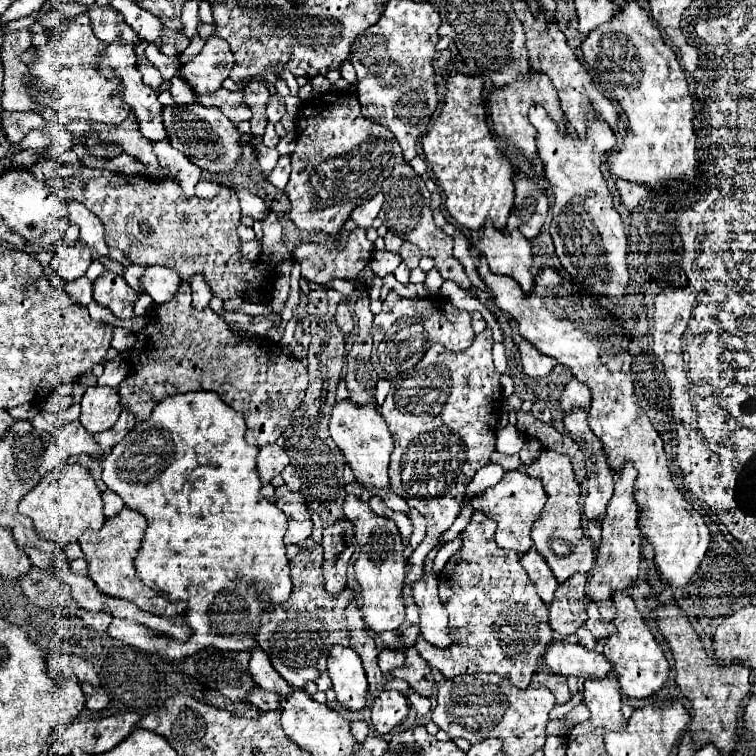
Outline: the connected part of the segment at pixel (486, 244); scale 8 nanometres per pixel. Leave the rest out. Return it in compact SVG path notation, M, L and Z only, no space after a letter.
M491 226L479 230L479 254L489 262L493 274L505 274L519 282L525 294L531 294L535 288L535 270L533 270L533 248L519 230L511 234L499 232Z

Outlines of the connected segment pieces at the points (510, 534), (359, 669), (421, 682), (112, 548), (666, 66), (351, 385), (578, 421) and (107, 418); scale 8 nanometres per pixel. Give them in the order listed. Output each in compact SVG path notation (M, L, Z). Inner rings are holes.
M511 470L511 472L505 472L505 476L501 478L501 482L497 486L487 488L483 494L473 496L471 506L473 506L473 510L483 512L497 522L495 542L499 548L507 548L507 550L515 550L517 554L523 554L533 546L531 536L529 536L531 522L541 514L545 500L547 500L545 490L537 480L533 480L525 472Z
M337 648L327 658L327 672L333 680L337 702L347 712L359 712L367 704L369 682L365 678L363 664L351 648Z
M409 646L405 650L405 666L403 668L395 668L393 676L409 682L409 686L419 696L425 696L425 698L431 696L431 690L433 690L433 684L435 684L435 676L433 676L433 670L431 670L429 662L419 656L415 646Z
M123 506L117 516L107 518L103 528L85 530L77 542L83 550L83 556L85 556L87 566L89 566L89 578L95 582L95 586L103 594L117 596L117 598L127 598L127 600L135 602L141 610L147 610L147 612L153 612L153 614L159 614L159 616L177 616L179 612L183 614L185 604L169 602L163 594L145 586L135 574L133 558L139 550L139 542L141 542L143 534L145 534L145 518L139 510L131 510L129 506Z
M635 2L627 4L615 18L599 30L593 30L581 44L585 68L591 74L593 82L601 88L601 92L617 102L617 106L625 112L629 118L625 142L621 148L611 154L607 160L609 172L617 178L623 178L633 184L641 186L655 186L655 184L667 184L673 180L691 182L695 178L695 130L693 130L693 118L695 118L695 100L689 94L689 84L685 78L683 68L679 66L679 60L671 46L667 46L661 38L659 28L653 24L653 20L647 16L647 12L637 6Z
M357 340L349 354L347 354L347 390L349 390L349 400L357 406L367 406L367 404L377 404L375 402L375 384L379 376L373 370L371 364L371 340Z
M575 410L573 414L567 414L565 428L571 432L571 438L579 444L587 458L587 496L583 512L587 520L599 522L613 494L613 470L607 464L603 444L587 424L587 410Z
M89 386L81 400L81 424L91 432L109 430L121 414L119 394L109 386Z

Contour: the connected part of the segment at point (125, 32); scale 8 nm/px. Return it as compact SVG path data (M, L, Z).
M93 4L93 8L89 10L91 16L91 24L95 30L95 36L105 42L125 41L136 47L138 34L126 23L123 22L123 14L119 14L113 8L101 8L97 4Z

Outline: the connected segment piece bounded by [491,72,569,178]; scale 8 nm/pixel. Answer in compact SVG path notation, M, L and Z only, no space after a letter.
M531 72L531 78L529 80L517 80L515 84L509 84L505 88L493 88L493 96L491 96L491 118L493 118L493 128L495 128L495 134L499 138L505 138L533 168L533 172L543 178L545 170L543 170L543 162L539 160L539 152L537 152L537 146L535 146L535 136L537 136L537 130L535 126L529 122L529 108L533 104L539 104L543 106L551 118L555 118L555 124L559 128L561 134L567 134L569 128L567 128L567 122L565 122L565 112L561 110L561 104L559 104L559 96L557 92L553 90L551 86L551 80L545 76L545 74L537 74L537 72Z

